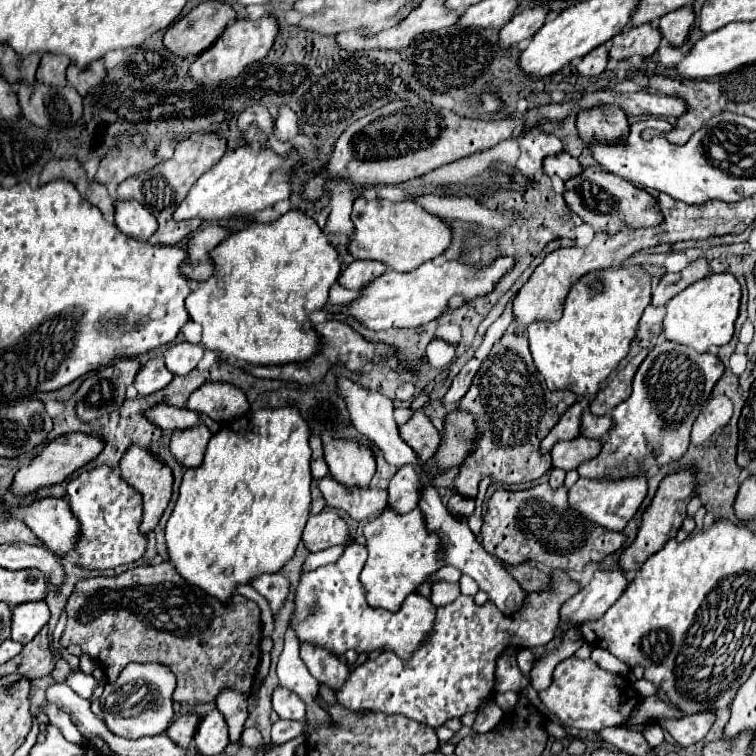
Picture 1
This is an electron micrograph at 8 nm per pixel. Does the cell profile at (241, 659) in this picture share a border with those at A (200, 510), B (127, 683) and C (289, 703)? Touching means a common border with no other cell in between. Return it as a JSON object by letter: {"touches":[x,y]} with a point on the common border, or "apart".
{"A":{"touches":[197,585]},"B":{"touches":[150,662]},"C":"apart"}

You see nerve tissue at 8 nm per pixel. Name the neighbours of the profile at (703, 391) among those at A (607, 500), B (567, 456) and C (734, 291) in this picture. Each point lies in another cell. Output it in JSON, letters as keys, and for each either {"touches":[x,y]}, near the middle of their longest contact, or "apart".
{"A":{"touches":[614,479]},"B":{"touches":[592,457]},"C":{"touches":[687,345]}}

